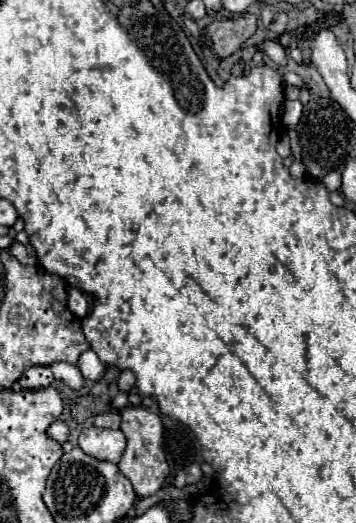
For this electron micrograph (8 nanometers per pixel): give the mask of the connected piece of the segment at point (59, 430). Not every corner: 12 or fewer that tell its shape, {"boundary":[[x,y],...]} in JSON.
{"boundary":[[54,421],[48,437],[56,443],[68,441],[68,425]]}

